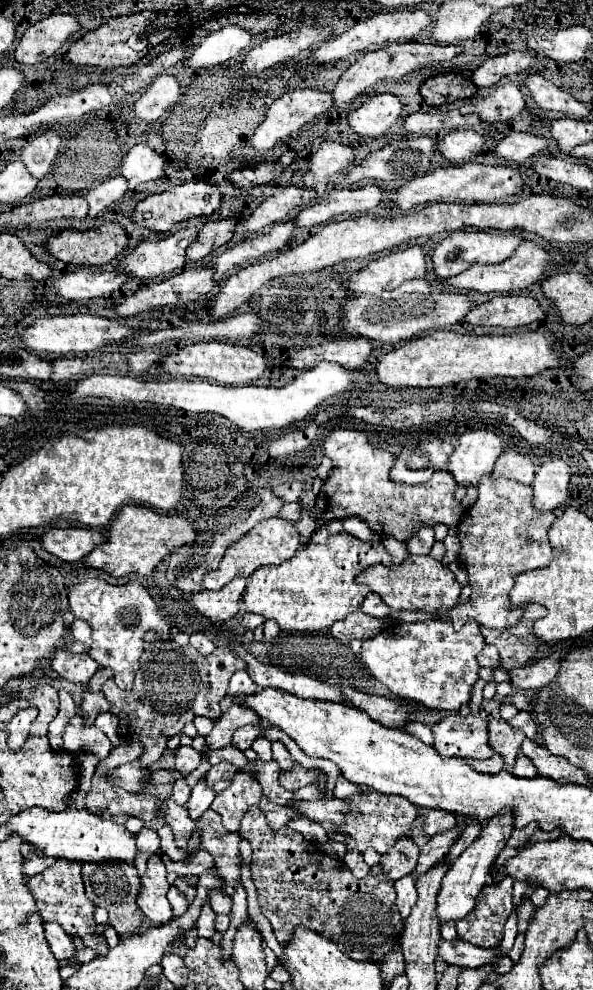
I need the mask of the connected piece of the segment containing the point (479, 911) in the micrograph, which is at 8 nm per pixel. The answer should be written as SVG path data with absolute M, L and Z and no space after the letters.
M505 875L499 883L485 885L477 897L475 909L459 919L457 937L471 945L493 949L503 935L503 925L513 909L513 877Z

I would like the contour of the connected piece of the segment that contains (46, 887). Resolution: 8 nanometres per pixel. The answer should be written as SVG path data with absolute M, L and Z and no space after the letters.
M55 861L51 869L45 869L43 873L33 877L25 877L25 885L33 891L37 911L43 917L43 921L57 921L69 935L79 935L87 947L95 949L97 955L107 953L105 939L101 939L101 935L95 933L95 921L93 921L95 905L85 895L79 861Z

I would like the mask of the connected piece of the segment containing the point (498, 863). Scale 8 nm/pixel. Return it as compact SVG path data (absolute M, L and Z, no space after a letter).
M505 845L505 849L497 855L497 859L495 859L495 865L493 865L493 877L497 877L497 873L499 873L499 869L505 865L505 861L509 859L509 857L513 857L517 851L521 851L523 847L509 847L509 845Z

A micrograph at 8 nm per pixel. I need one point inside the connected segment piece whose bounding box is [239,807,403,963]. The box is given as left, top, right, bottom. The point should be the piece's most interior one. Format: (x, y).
(359, 916)

